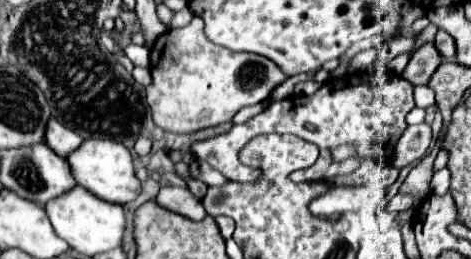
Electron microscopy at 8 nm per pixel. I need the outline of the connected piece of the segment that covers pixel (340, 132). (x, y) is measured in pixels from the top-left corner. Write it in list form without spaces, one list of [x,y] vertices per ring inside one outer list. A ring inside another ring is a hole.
[[[356,73],[356,75],[346,75],[338,77],[334,81],[326,81],[314,95],[292,95],[282,101],[270,103],[262,113],[256,117],[248,119],[242,125],[234,125],[230,131],[196,141],[190,151],[194,157],[208,161],[216,171],[220,171],[226,179],[230,181],[240,181],[240,183],[254,183],[260,179],[262,171],[244,165],[238,155],[240,149],[254,137],[264,135],[264,133],[292,133],[298,135],[310,143],[316,143],[320,147],[320,157],[318,161],[308,167],[294,171],[290,179],[294,183],[304,183],[304,181],[328,181],[338,175],[348,175],[352,173],[356,159],[338,163],[332,159],[330,149],[342,143],[354,143],[356,145],[356,157],[366,159],[374,157],[378,161],[390,163],[396,143],[400,135],[406,129],[404,113],[409,113],[414,109],[415,101],[412,97],[412,83],[406,83],[402,75],[396,73],[384,73],[384,75],[368,75],[368,73]],[[306,125],[312,125],[314,131],[308,131]]]

